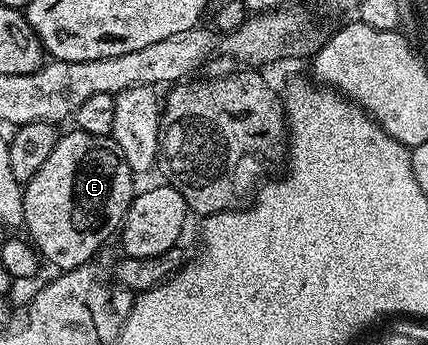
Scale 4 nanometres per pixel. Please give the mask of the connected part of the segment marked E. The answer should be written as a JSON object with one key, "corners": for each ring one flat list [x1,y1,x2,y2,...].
{"corners":[[71,131,57,140,54,151,50,151,50,159,38,167,38,175,34,175,23,186,24,190,24,223,28,229,35,250,45,262,57,265,57,270,77,269,89,264,92,257,108,241,108,236,121,228,124,216,134,196,132,180,134,174,118,143,111,136,99,137,79,131]]}

